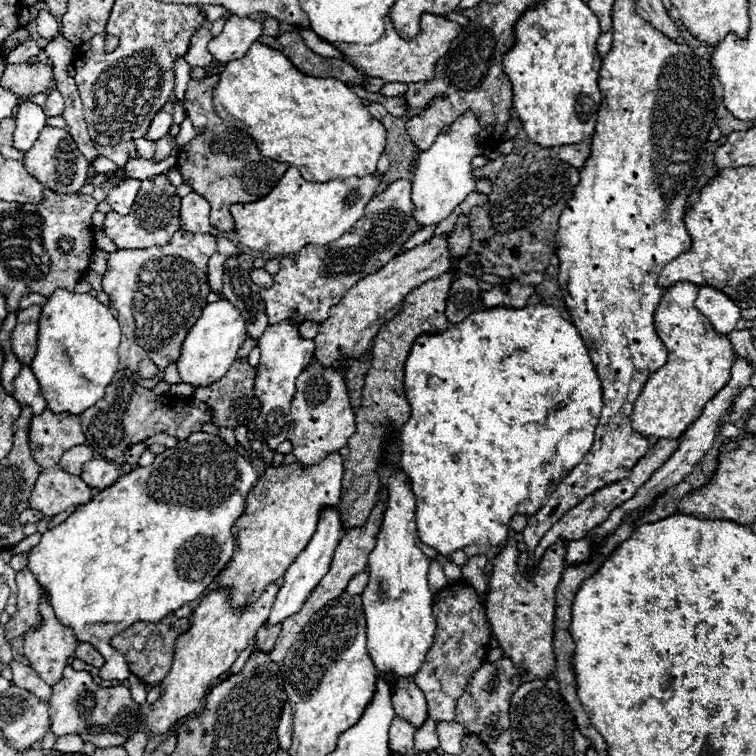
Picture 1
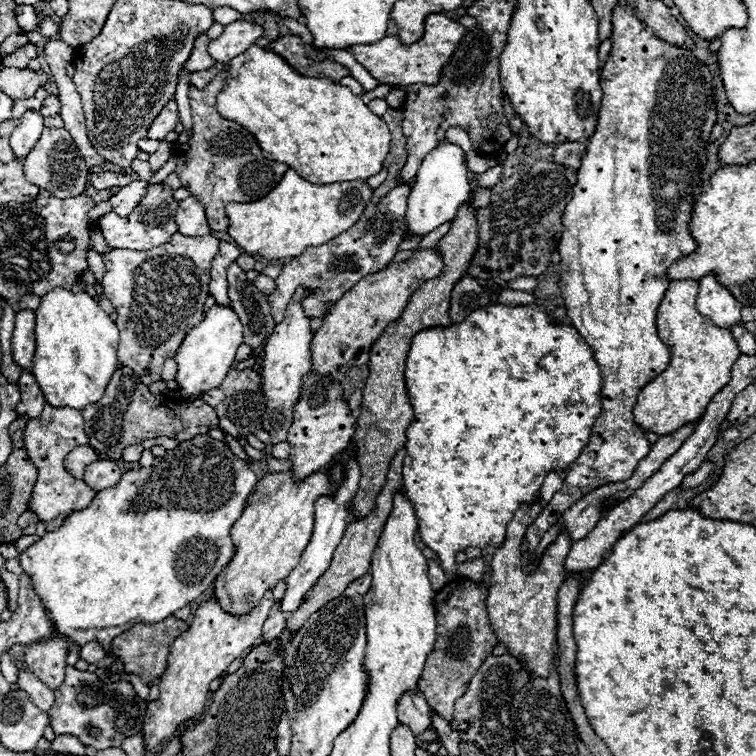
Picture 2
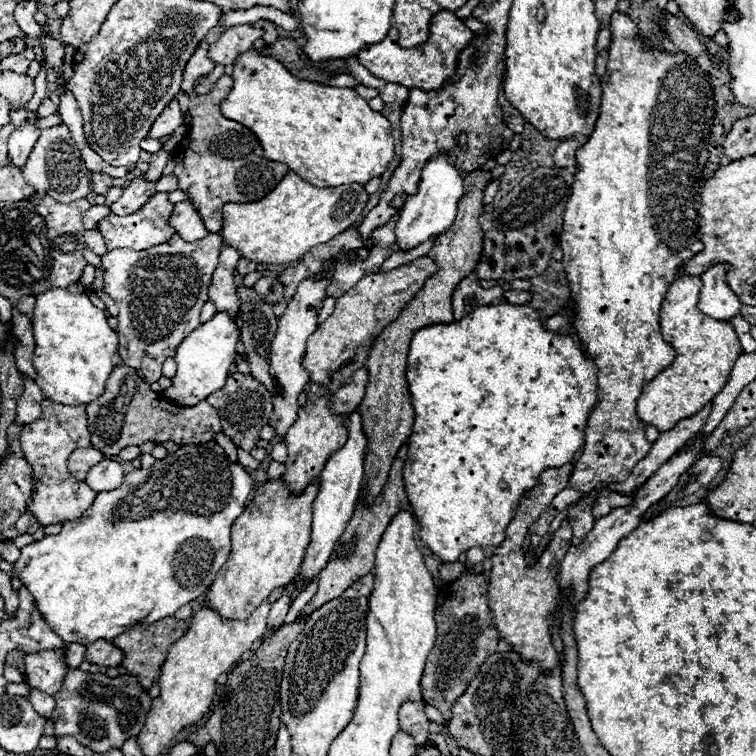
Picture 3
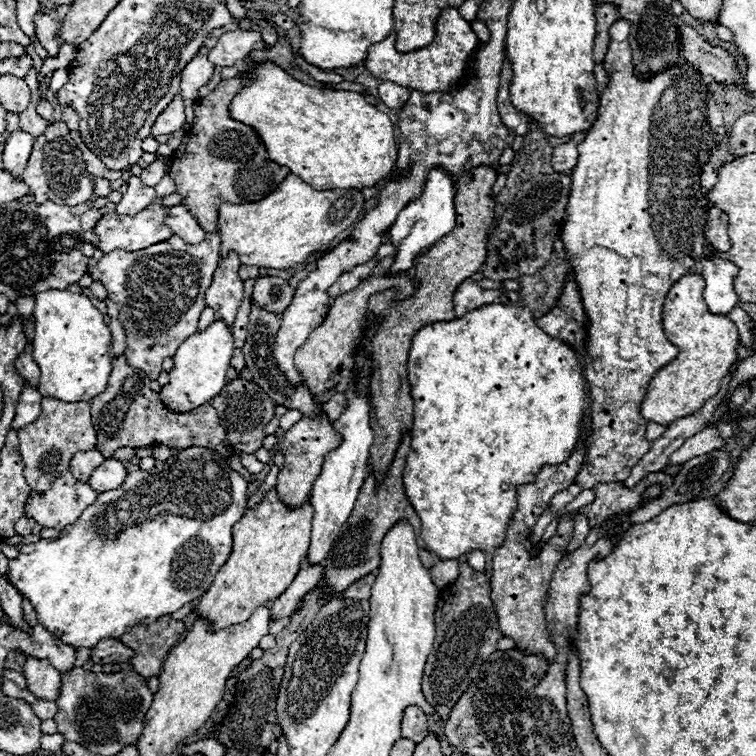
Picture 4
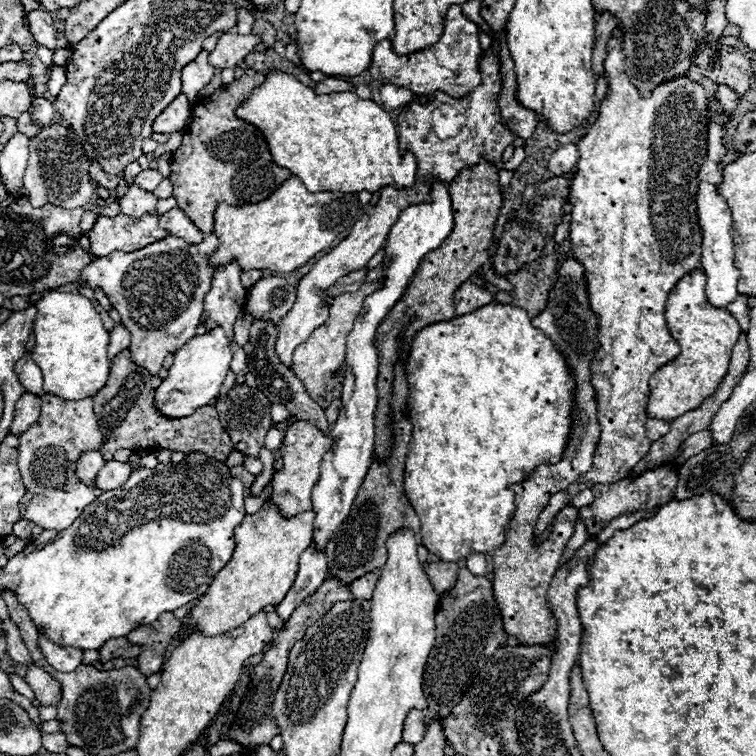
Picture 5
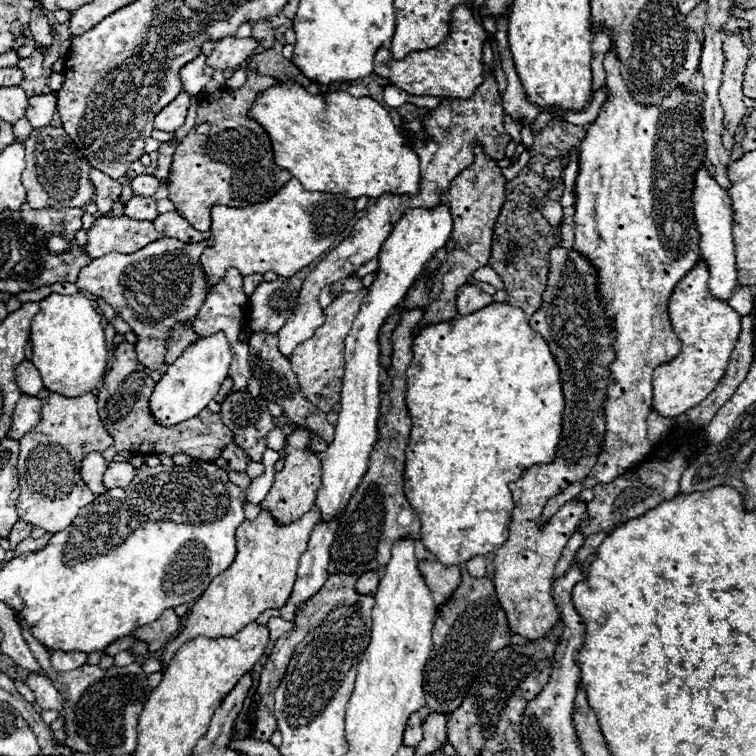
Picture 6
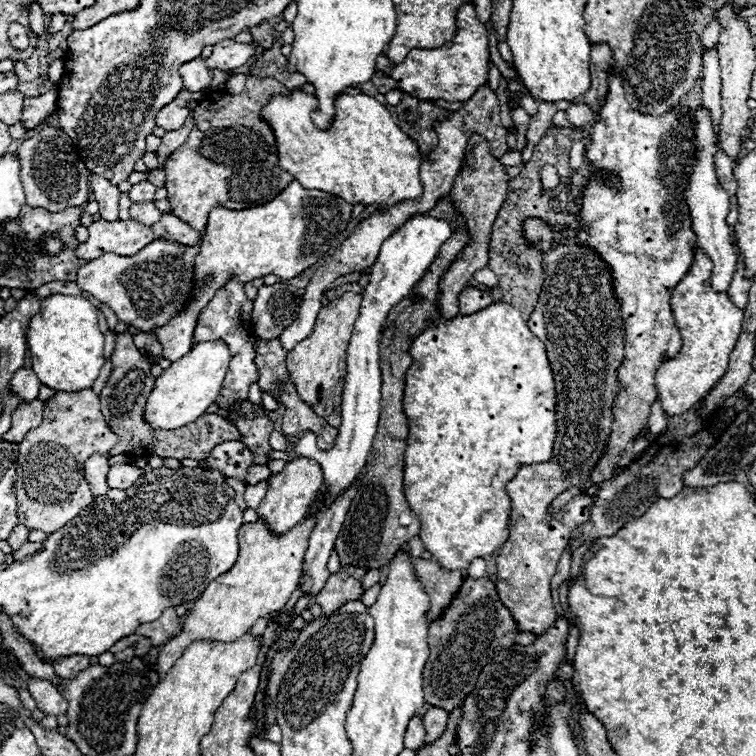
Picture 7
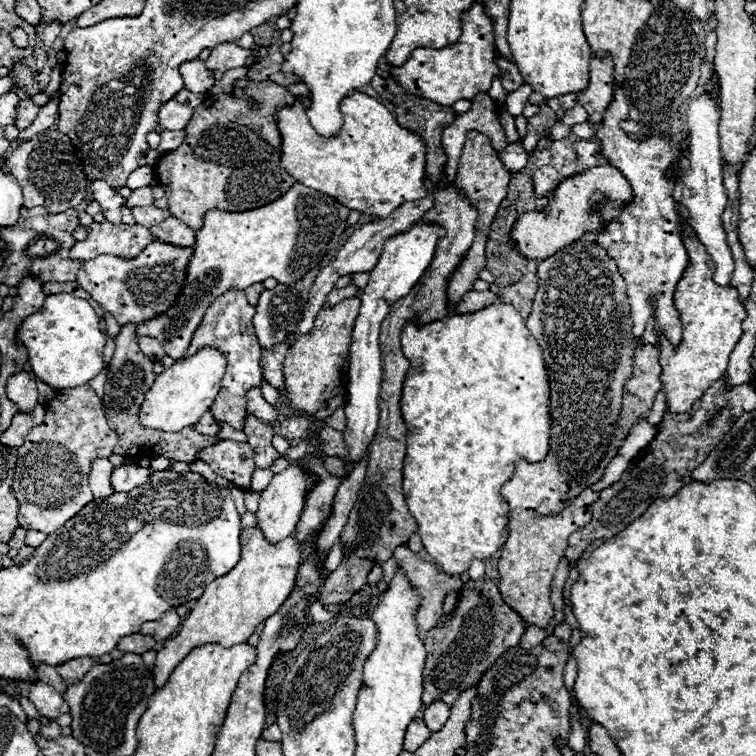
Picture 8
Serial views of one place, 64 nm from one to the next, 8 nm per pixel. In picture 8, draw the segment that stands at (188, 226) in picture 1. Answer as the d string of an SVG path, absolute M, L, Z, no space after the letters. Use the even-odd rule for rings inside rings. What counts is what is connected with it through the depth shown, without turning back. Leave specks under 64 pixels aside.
M168 216L162 224L158 224L156 228L150 228L150 230L156 236L156 240L166 242L166 244L174 244L174 246L182 246L182 248L196 244L196 232L174 216Z

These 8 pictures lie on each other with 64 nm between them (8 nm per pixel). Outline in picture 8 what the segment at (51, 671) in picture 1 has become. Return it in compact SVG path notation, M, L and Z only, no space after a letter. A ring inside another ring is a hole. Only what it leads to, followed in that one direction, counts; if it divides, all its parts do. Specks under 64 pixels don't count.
M36 680L30 686L28 698L34 702L34 706L38 708L38 714L44 718L56 720L60 714L68 712L68 702L62 698L62 694L56 692L50 684L44 684L40 680Z

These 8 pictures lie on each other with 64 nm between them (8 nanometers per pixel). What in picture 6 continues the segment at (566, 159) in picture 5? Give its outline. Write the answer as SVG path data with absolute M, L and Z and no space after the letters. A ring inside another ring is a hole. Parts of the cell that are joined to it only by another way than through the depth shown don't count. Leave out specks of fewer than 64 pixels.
M554 158L554 160L544 168L544 174L550 176L552 180L560 180L560 178L562 178L562 170L564 170L562 158Z

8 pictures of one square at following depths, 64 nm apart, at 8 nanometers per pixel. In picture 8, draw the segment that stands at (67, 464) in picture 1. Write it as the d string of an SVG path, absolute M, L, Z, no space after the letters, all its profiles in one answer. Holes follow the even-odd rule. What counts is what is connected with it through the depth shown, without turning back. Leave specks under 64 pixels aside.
M96 458L92 460L92 466L90 466L90 474L88 474L88 480L90 480L90 490L94 494L94 498L106 498L114 492L112 484L110 484L110 476L112 476L112 464L108 458Z

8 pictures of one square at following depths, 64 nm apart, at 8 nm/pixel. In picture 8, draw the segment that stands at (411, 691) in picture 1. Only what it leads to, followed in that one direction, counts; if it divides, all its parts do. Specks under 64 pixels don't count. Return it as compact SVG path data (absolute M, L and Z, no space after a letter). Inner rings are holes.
M416 718L412 720L412 724L408 724L408 732L404 736L404 750L416 752L428 738L430 738L430 730L426 728L422 718Z

